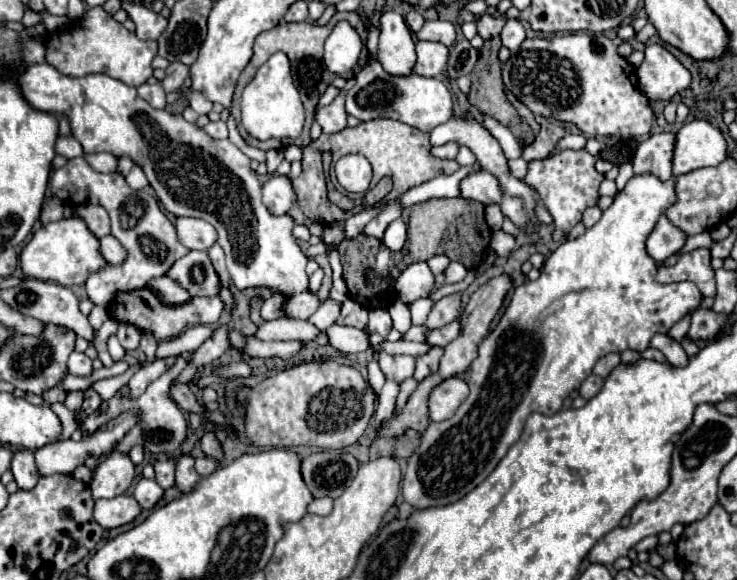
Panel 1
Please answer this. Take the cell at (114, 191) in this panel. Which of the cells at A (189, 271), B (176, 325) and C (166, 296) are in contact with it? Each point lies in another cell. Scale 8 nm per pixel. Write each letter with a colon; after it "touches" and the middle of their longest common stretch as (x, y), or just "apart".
A: touches (175, 261)
B: touches (124, 291)
C: touches (153, 279)

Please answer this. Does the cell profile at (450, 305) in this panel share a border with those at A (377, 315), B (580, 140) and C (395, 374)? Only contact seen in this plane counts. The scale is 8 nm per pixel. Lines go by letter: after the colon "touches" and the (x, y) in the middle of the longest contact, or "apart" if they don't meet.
A: apart
B: apart
C: apart

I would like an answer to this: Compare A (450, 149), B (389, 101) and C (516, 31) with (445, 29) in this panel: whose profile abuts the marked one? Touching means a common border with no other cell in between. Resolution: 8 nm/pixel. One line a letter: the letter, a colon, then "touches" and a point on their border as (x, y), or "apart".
A: apart
B: apart
C: apart

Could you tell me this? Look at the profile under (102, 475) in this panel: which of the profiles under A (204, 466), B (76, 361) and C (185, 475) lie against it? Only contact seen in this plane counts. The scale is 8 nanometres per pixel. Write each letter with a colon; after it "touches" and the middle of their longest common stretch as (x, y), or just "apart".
A: apart
B: apart
C: apart

